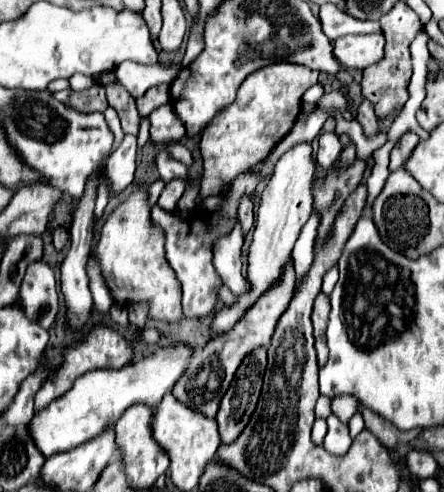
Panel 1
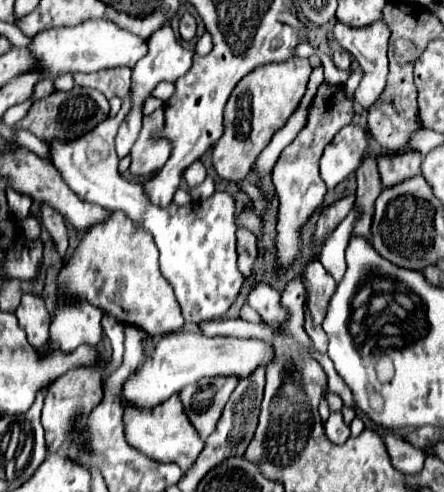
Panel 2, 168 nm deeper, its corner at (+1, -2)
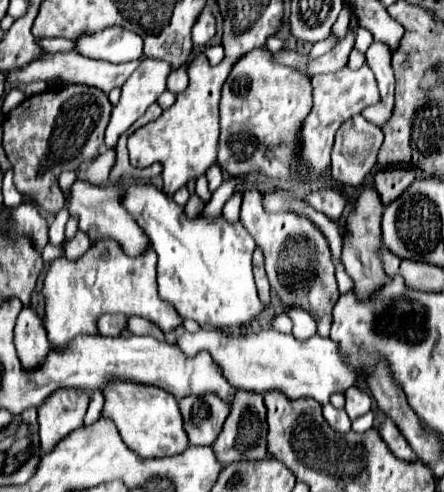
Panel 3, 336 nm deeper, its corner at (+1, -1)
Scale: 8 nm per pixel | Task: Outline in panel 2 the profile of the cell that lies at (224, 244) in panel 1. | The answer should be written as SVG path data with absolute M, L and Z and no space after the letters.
M256 285L248 295L248 305L254 307L266 323L284 323L288 309L280 301L280 291L270 285Z

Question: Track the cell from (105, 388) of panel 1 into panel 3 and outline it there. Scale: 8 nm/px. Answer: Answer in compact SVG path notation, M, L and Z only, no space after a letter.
M202 328L194 334L184 332L176 346L186 356L196 356L206 350L214 364L222 370L222 376L240 390L268 392L282 390L290 398L310 396L320 404L328 404L330 396L336 392L346 392L356 376L346 362L340 360L338 346L330 338L312 336L310 340L296 340L292 334L280 334L276 330L260 330L250 334L226 334L216 328Z

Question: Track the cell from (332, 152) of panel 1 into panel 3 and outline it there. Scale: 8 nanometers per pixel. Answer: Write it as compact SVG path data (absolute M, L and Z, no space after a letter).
M362 116L346 120L340 126L332 148L332 180L360 186L376 164L382 138L382 130Z

